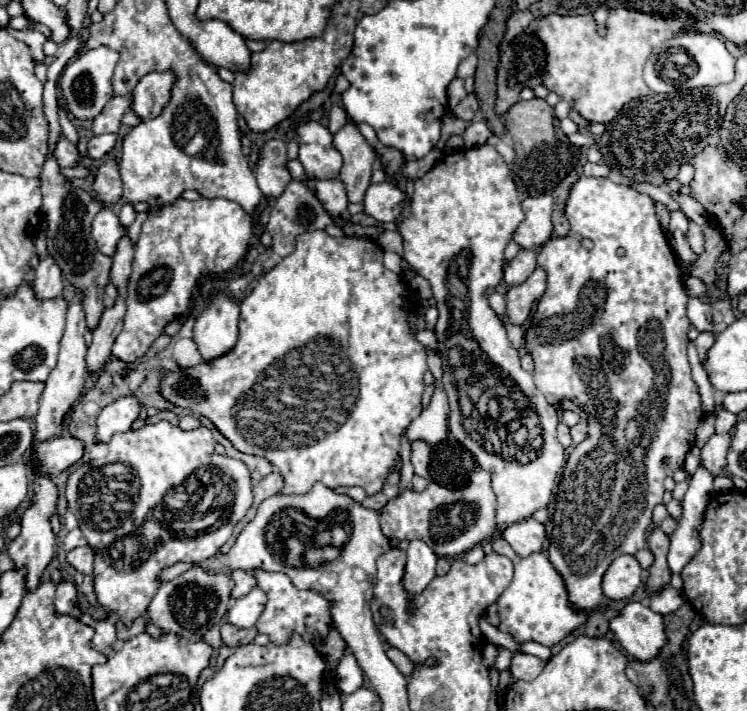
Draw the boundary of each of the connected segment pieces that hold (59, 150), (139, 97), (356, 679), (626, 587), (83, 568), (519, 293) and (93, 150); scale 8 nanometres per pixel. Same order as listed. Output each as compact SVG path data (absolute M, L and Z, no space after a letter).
M60 138L58 146L56 146L56 158L60 162L62 168L74 168L82 162L82 156L80 156L80 150L76 144L72 144L68 138Z
M172 70L146 74L132 90L132 110L142 120L160 116L172 98L174 82L176 82L176 74Z
M344 654L336 668L336 682L344 694L352 694L364 682L364 672L354 654Z
M620 556L608 568L604 576L602 590L604 596L610 600L624 600L630 598L636 588L642 584L642 568L634 556Z
M90 546L74 548L68 552L68 562L82 574L92 574L94 570L94 550Z
M536 268L534 274L508 290L508 316L514 324L524 324L530 316L530 308L536 300L540 300L546 292L546 272Z
M100 134L100 136L92 136L88 142L88 156L92 160L100 160L104 158L116 144L118 134Z

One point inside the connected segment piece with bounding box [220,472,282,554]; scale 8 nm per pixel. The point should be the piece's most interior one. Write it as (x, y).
(268, 486)

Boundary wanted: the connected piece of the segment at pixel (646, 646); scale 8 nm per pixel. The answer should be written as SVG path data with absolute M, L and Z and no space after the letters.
M640 602L628 604L620 616L610 622L610 630L622 648L640 662L654 660L668 644L662 614L652 612Z

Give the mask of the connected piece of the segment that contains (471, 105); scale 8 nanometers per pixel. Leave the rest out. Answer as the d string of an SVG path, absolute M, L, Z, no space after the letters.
M468 94L456 108L448 108L446 114L454 114L456 118L464 120L464 122L470 122L478 112L478 100L474 94Z

